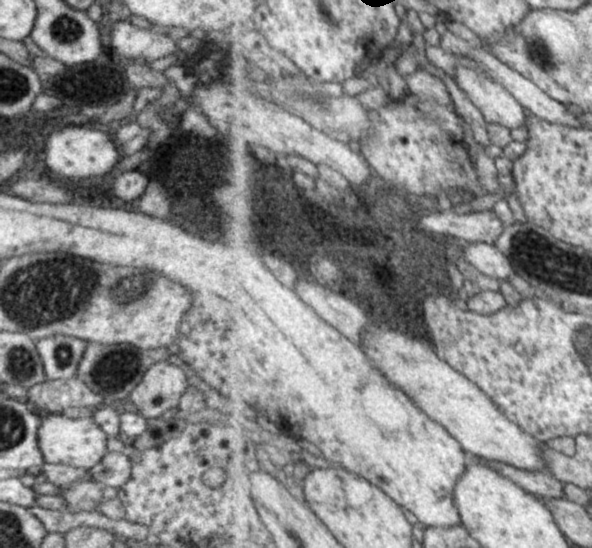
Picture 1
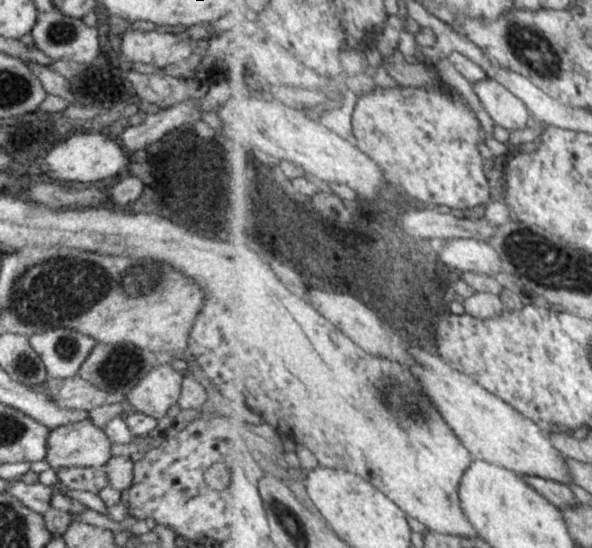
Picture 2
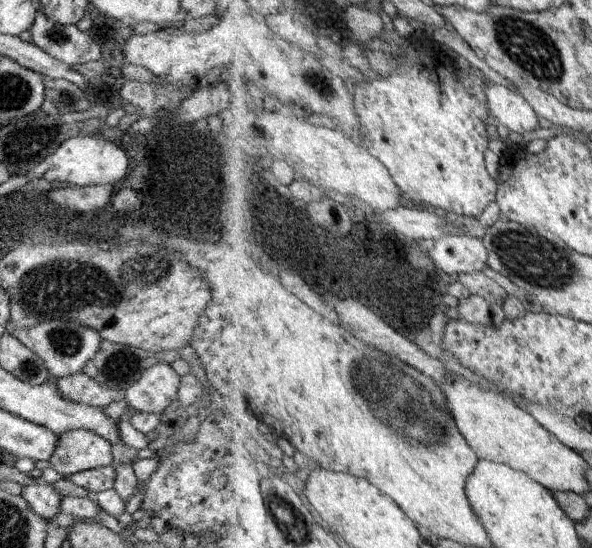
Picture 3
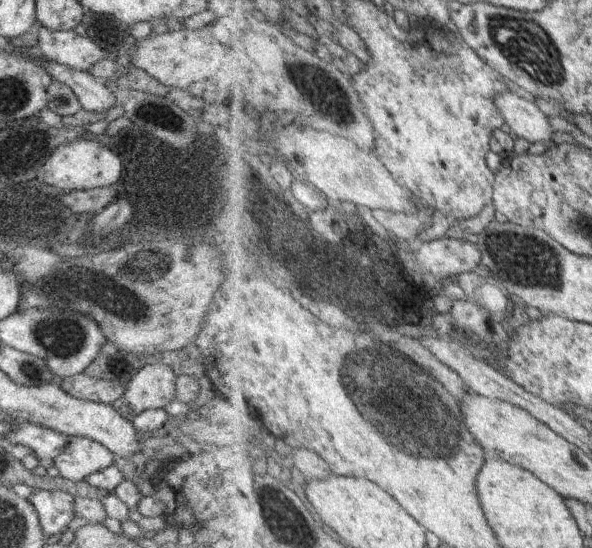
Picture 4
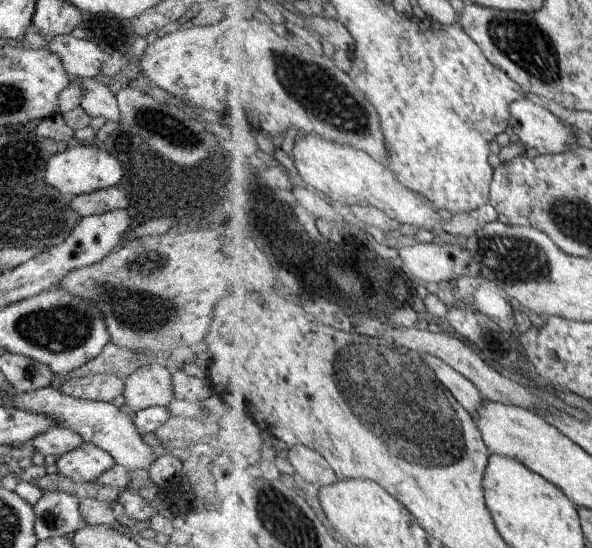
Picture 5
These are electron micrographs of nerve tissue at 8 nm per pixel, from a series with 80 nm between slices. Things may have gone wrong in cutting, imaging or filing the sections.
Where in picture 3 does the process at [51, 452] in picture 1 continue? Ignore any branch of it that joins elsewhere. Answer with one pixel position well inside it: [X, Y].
[78, 451]

